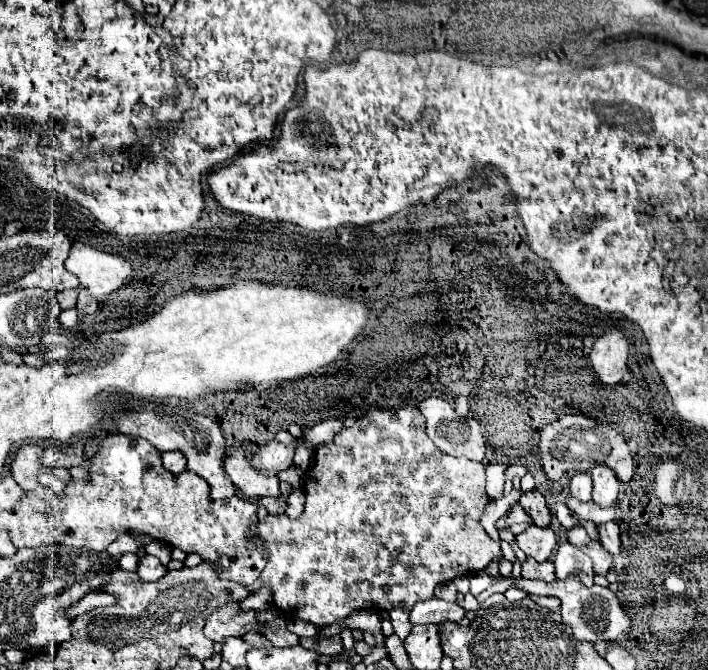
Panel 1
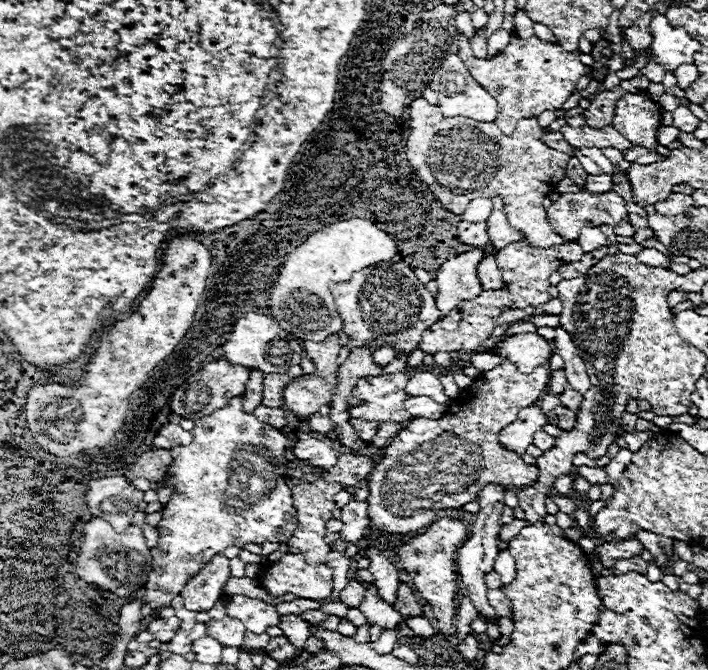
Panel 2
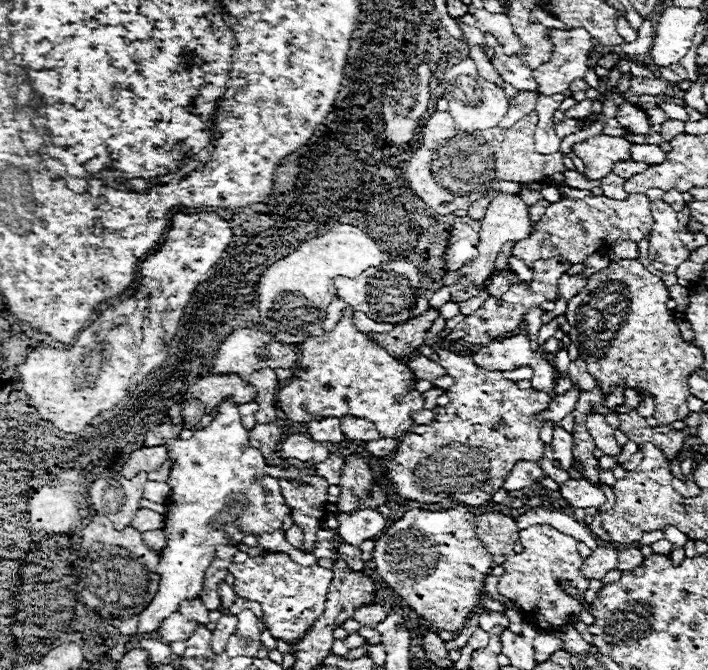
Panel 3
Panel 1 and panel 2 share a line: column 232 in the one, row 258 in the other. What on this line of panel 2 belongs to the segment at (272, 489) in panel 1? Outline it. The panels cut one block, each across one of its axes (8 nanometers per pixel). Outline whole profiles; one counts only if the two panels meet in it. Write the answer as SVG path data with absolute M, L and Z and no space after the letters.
M470 250L464 254L458 254L452 260L446 260L438 272L436 272L436 282L438 282L438 298L436 306L438 310L448 316L450 310L454 310L460 302L478 298L482 292L482 284L478 278L478 264L486 256L484 250Z

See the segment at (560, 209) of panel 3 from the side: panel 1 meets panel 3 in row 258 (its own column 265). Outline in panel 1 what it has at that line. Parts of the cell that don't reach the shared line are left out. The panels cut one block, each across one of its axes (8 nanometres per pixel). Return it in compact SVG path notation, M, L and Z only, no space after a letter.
M404 406L398 410L378 410L372 408L368 410L354 426L344 428L332 444L316 448L316 466L306 472L304 480L304 490L306 490L306 510L302 512L300 518L290 520L288 516L268 516L266 520L258 520L252 524L252 534L260 536L266 540L268 548L268 564L264 572L260 574L260 580L264 586L270 586L274 590L274 606L280 610L292 610L296 612L296 618L306 620L314 626L330 626L354 610L386 610L390 612L392 608L400 606L406 608L408 612L412 606L420 600L430 600L434 596L434 588L438 584L450 582L458 576L468 576L472 572L484 570L492 560L502 558L500 546L486 534L486 530L480 524L480 516L484 508L488 506L488 496L486 496L486 478L484 478L484 466L480 462L472 462L468 458L452 458L448 454L442 454L434 442L426 434L426 420L420 414L416 406Z

